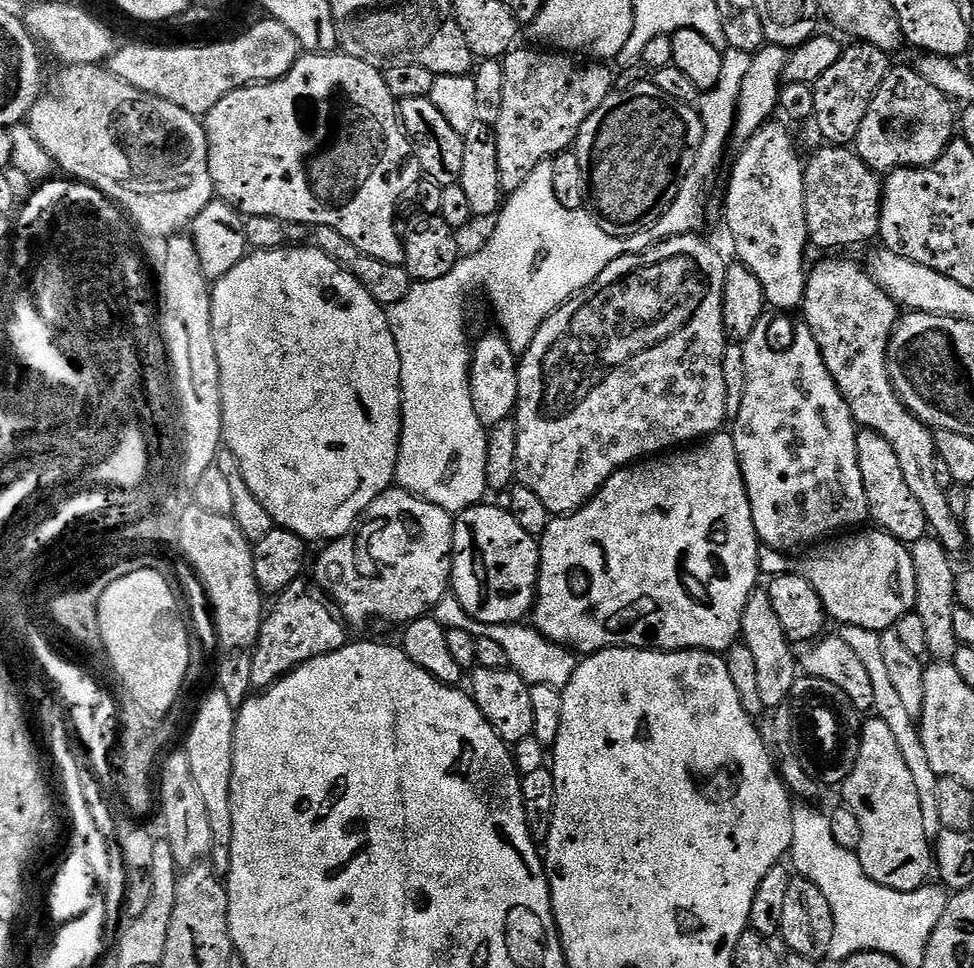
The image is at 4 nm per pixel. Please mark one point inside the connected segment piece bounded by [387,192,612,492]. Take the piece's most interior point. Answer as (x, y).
(540, 255)

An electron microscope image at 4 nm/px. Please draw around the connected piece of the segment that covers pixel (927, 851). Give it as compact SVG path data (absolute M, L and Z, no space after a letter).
M879 718L868 719L872 720L866 721L864 729L859 729L858 732L860 749L854 762L854 770L842 785L843 803L854 810L854 814L858 814L858 822L862 825L862 842L858 849L862 870L866 870L866 874L874 882L890 890L916 892L929 883L928 871L931 873L934 868L934 848L922 824L922 807L917 787L914 786L914 777L902 758L902 751L898 748L893 731Z

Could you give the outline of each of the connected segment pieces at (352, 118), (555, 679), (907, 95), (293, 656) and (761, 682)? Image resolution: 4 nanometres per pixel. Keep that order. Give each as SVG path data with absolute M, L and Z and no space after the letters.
M304 54L282 79L234 89L226 98L222 98L222 102L218 102L218 106L211 108L207 116L203 117L202 123L208 135L210 178L216 187L216 196L225 200L241 216L278 218L285 224L307 224L316 228L330 226L338 230L338 234L342 234L346 242L354 242L358 250L370 254L370 258L378 258L388 265L404 264L405 248L401 229L396 229L396 207L399 206L400 198L406 190L405 182L400 179L400 172L404 162L411 157L411 140L400 123L398 101L386 86L381 69L347 54Z
M452 594L444 596L442 602L438 602L438 606L434 609L434 615L436 620L447 629L466 630L466 634L470 634L476 641L482 638L491 638L493 642L500 643L502 650L506 650L506 658L512 671L520 675L529 686L534 684L554 686L562 690L568 685L570 678L574 678L574 670L578 663L577 653L573 652L571 648L565 648L562 644L547 640L545 636L536 631L535 627L528 625L527 628L527 623L483 624L470 618L470 614L466 614L464 607Z
M896 66L889 67L886 78L882 82L882 86L878 86L878 90L874 94L874 98L870 102L870 106L866 110L866 118L862 118L862 126L858 130L856 139L854 141L854 151L856 155L860 156L867 164L873 168L877 173L884 174L894 168L924 168L927 164L933 164L939 156L948 149L948 143L954 139L954 129L958 124L958 116L954 111L953 101L942 94L942 90L938 90L938 86L930 86L930 82L926 82L926 78L922 78L922 74L918 74L915 67L908 66L908 68L896 68Z
M303 579L294 581L286 591L275 597L273 604L276 605L267 609L256 646L250 652L252 661L248 664L248 680L256 690L271 688L300 665L336 652L349 643L349 629L345 621L338 618L331 607L328 609L324 605L323 595L311 596L304 592L304 583Z
M757 586L750 594L746 610L742 614L740 636L742 642L750 646L754 653L754 662L758 665L758 694L765 709L773 710L792 695L791 691L798 675L798 656L797 653L792 653L794 645L786 630L782 630L782 622L774 610L774 602L770 600L767 587Z

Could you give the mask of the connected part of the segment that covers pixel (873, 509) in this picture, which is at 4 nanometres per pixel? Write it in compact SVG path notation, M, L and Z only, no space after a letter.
M865 428L857 431L858 470L862 470L862 486L866 486L868 514L877 529L888 532L903 544L917 544L929 535L928 519L908 485L906 474L902 474L902 462L894 454L894 446L874 430Z

